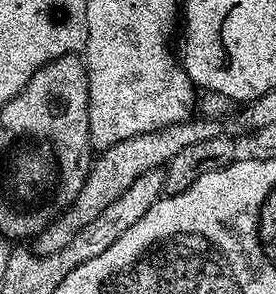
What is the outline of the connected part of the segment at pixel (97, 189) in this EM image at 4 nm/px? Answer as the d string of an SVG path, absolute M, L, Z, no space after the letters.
M198 116L165 126L156 132L142 133L140 136L129 137L128 140L105 147L99 153L101 155L99 157L97 155L93 159L84 188L77 194L73 202L63 209L64 212L51 217L49 224L31 239L30 249L41 258L60 252L65 245L70 244L75 239L79 231L96 219L108 204L120 197L140 175L163 167L181 149L188 148L189 145L196 144L197 141L211 139L220 133L222 133L220 120Z

